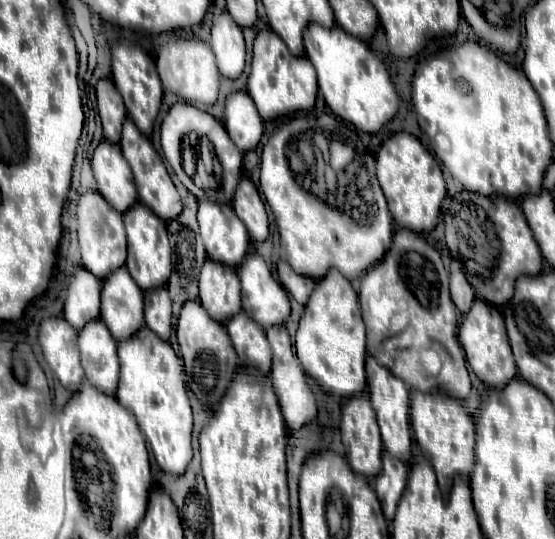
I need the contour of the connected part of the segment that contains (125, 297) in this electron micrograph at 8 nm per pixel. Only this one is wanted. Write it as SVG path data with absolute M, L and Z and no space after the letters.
M127 268L111 272L103 280L101 290L101 320L107 324L115 340L133 336L143 322L143 290L131 280Z

